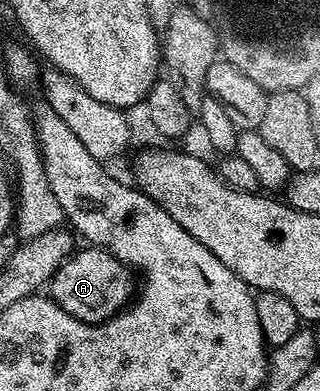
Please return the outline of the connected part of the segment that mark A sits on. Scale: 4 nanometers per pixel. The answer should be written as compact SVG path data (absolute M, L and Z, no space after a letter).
M106 247L81 248L68 256L60 264L57 271L51 275L49 295L52 300L57 302L57 306L61 306L61 310L65 310L73 318L84 320L87 324L102 324L104 320L110 320L111 317L128 307L129 301L136 291L137 284L136 281L131 281L132 269L128 268L126 264L122 264Z

